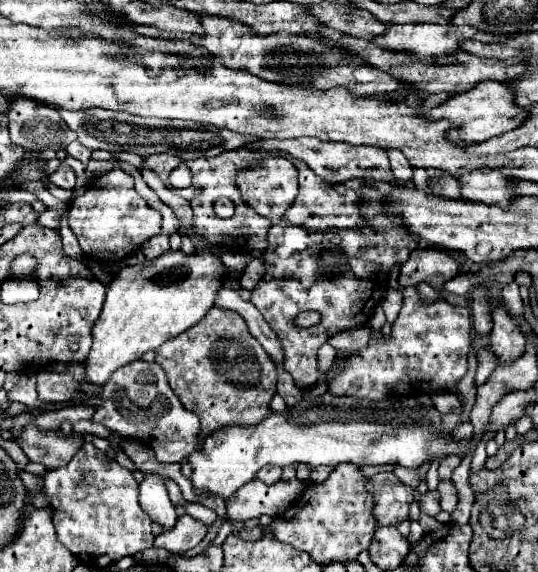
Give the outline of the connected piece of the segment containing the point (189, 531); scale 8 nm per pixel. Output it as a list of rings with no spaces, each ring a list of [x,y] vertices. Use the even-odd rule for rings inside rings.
[[[182,514],[174,526],[174,530],[162,532],[156,540],[154,546],[156,548],[166,548],[170,552],[184,552],[194,548],[196,544],[200,544],[204,540],[208,532],[208,526],[200,520],[194,520],[188,514]]]

